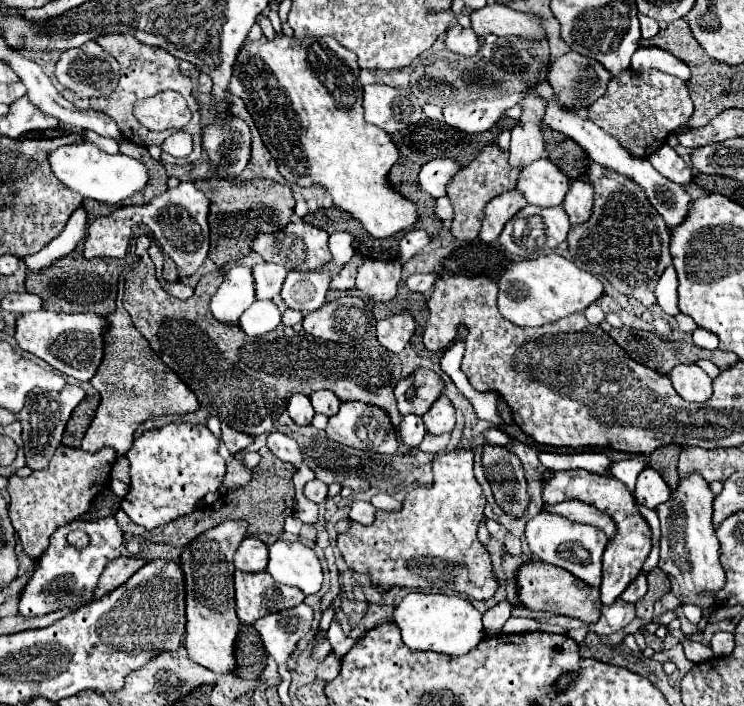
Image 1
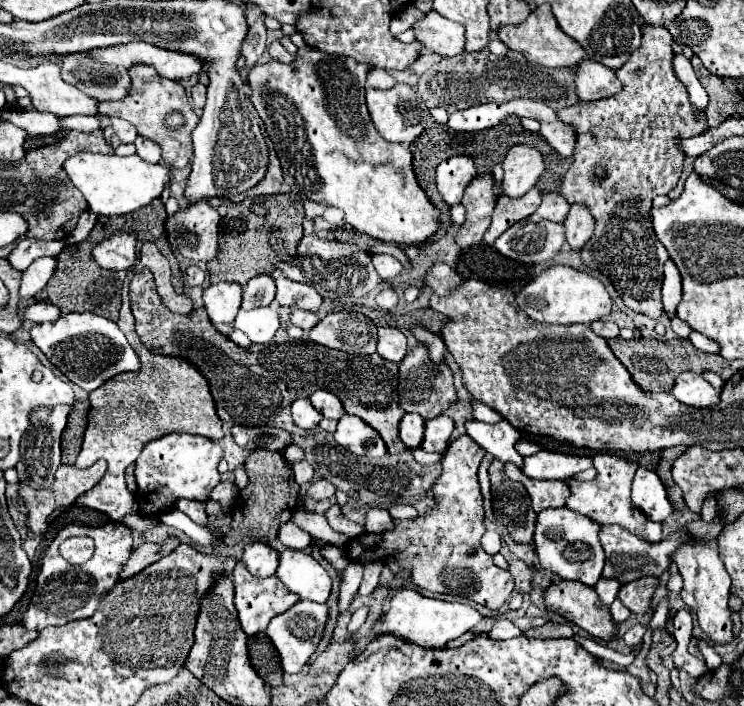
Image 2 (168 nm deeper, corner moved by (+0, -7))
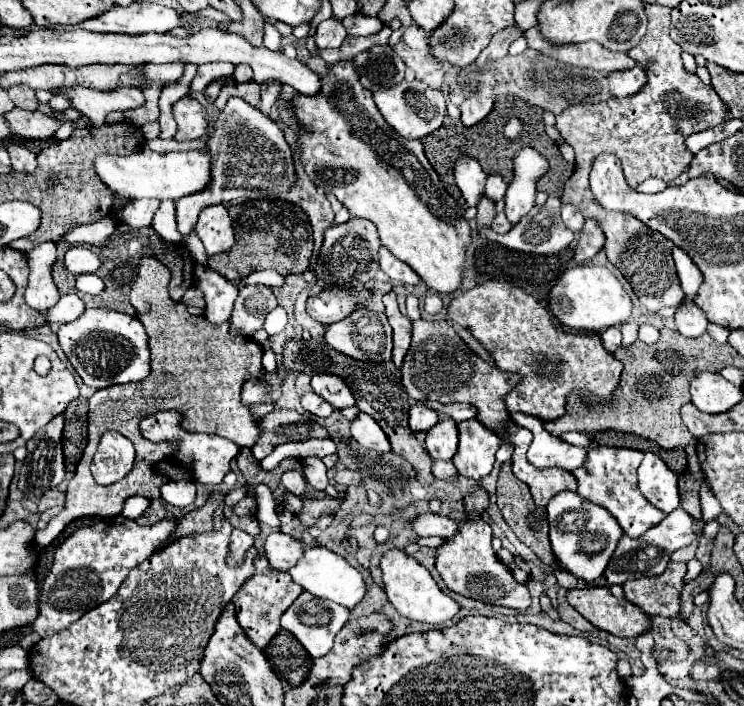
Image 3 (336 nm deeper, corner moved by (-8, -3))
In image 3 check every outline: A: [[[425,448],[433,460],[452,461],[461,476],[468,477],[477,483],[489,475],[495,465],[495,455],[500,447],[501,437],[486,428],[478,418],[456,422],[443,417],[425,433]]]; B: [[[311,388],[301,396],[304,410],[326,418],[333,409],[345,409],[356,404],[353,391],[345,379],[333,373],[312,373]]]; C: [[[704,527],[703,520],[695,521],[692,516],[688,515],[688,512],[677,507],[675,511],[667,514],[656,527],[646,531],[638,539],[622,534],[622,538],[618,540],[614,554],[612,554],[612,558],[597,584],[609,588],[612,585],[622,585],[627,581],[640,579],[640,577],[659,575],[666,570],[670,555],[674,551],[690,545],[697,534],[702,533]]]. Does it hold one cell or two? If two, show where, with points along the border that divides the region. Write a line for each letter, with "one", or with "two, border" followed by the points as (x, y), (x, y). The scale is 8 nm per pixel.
A: two, border (457, 422), (458, 444), (451, 460)
B: two, border (312, 390), (320, 394), (333, 408)
C: one

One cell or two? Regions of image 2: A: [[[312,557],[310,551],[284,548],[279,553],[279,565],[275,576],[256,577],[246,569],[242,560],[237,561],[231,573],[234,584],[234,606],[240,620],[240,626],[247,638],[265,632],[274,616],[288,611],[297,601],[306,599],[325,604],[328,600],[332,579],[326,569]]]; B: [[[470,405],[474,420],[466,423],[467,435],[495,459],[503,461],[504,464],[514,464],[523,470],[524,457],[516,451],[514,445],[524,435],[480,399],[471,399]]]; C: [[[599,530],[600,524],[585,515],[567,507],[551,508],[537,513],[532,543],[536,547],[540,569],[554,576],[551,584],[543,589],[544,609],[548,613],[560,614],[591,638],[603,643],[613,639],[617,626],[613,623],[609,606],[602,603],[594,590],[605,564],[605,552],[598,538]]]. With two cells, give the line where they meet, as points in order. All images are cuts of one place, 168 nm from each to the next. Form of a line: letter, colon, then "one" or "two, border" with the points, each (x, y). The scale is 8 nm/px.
A: two, border (275, 575), (287, 587), (299, 599)
B: two, border (474, 420), (488, 424), (503, 421)
C: two, border (554, 577), (571, 579), (593, 586)

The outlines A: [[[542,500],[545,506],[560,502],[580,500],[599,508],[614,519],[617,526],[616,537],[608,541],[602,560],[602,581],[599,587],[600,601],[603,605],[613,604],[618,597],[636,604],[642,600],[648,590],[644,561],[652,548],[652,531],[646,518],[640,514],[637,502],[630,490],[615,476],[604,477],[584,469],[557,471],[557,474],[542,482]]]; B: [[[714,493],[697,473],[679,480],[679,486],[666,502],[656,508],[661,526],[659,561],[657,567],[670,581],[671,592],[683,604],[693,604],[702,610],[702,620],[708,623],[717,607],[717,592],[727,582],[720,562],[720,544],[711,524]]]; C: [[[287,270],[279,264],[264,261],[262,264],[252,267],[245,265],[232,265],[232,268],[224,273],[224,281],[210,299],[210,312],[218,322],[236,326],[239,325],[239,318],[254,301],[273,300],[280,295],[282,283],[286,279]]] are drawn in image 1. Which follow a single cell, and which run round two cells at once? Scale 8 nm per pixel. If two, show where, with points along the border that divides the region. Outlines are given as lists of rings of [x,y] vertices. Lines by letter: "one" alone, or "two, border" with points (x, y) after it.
A: two, border (642, 571), (629, 584), (618, 596)
B: one
C: two, border (251, 269), (253, 285), (255, 300)

